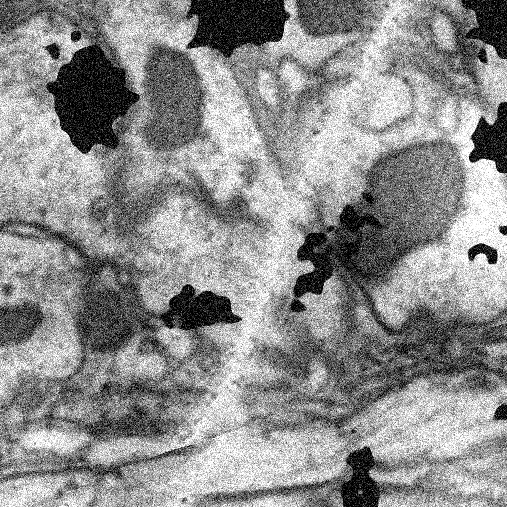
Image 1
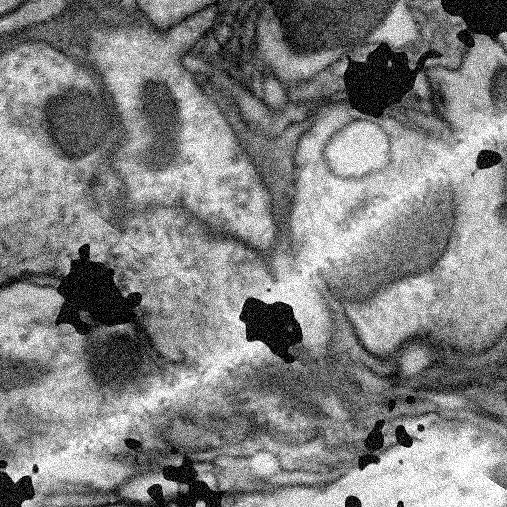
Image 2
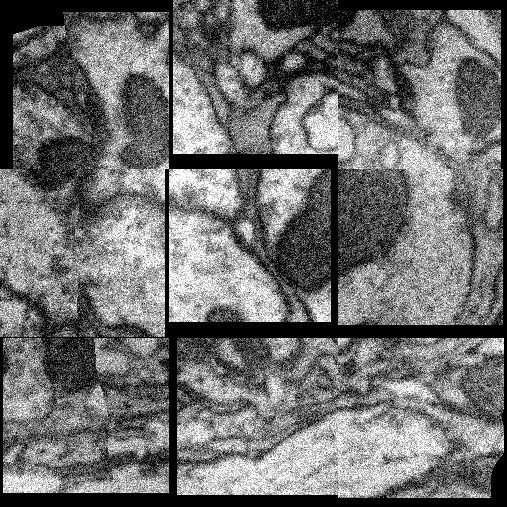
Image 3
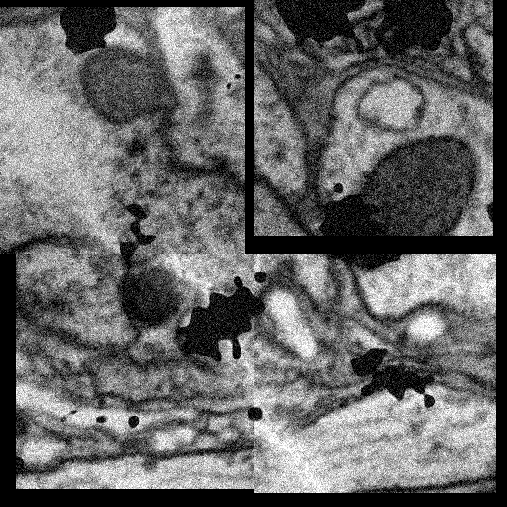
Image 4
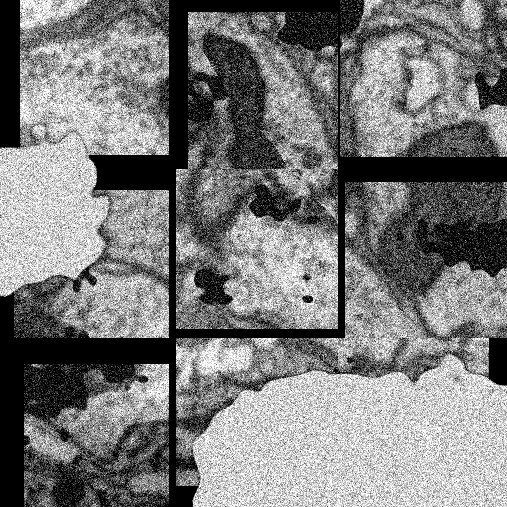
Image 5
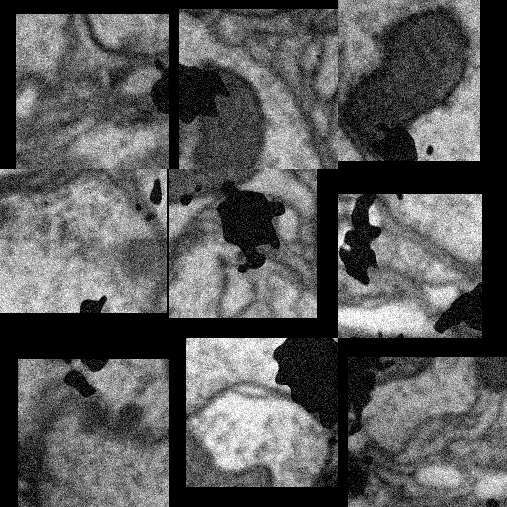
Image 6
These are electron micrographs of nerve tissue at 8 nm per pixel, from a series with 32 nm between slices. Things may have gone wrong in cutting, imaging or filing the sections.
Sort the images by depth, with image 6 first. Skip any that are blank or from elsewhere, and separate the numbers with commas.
6, 5, 1, 3, 2, 4

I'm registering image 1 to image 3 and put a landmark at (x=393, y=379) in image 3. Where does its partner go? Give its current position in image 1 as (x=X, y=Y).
(x=486, y=342)

